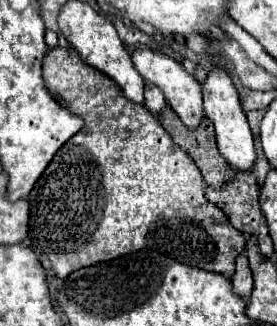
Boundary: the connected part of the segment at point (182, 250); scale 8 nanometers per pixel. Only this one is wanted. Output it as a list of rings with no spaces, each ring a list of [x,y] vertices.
[[[55,46],[45,54],[43,80],[51,96],[63,108],[85,120],[87,130],[79,131],[61,147],[61,152],[53,156],[27,196],[31,206],[31,248],[49,262],[55,276],[65,278],[77,268],[151,248],[181,264],[231,278],[235,272],[235,258],[245,248],[245,236],[235,230],[227,216],[205,198],[199,168],[181,148],[177,148],[177,144],[173,144],[159,120],[141,104],[133,104],[131,110],[131,100],[121,96],[117,84],[99,70],[85,66],[73,48]]]

